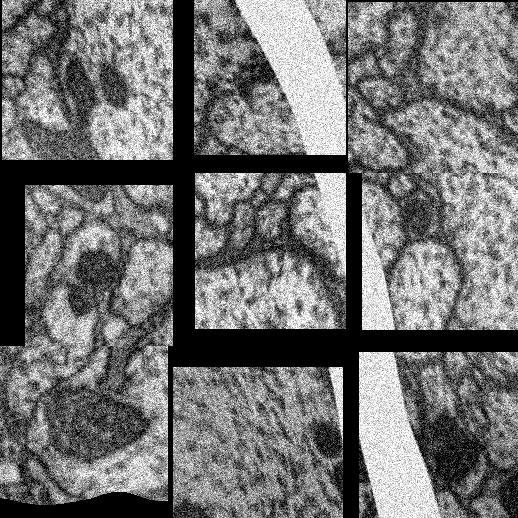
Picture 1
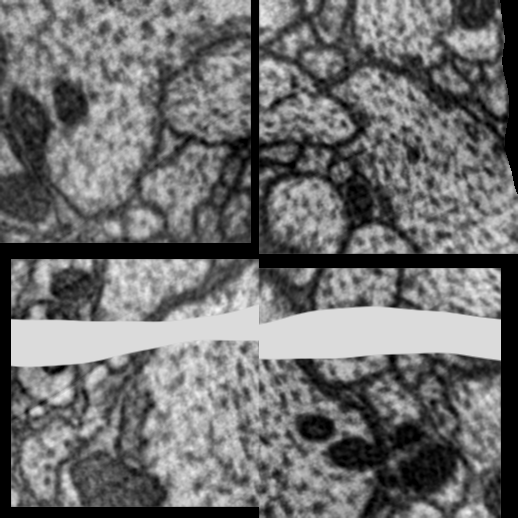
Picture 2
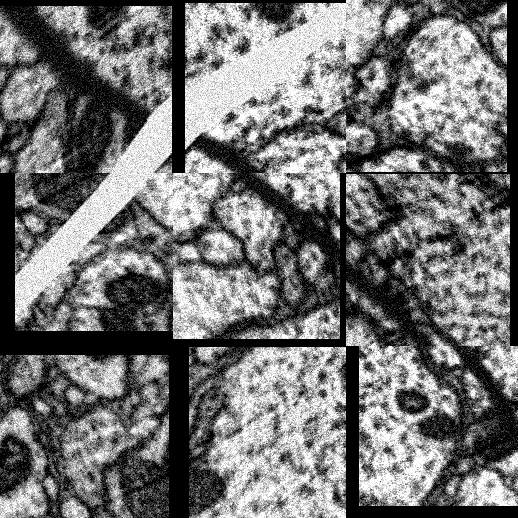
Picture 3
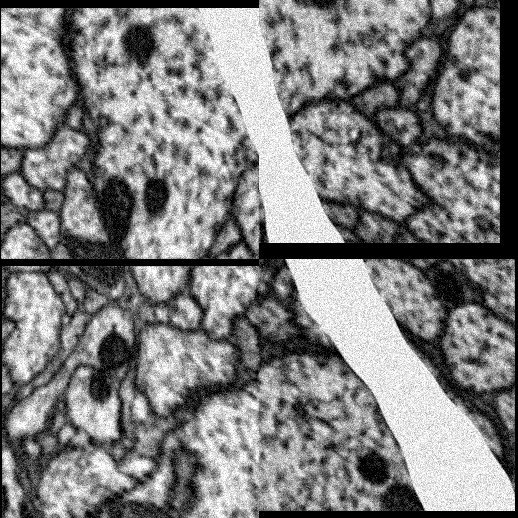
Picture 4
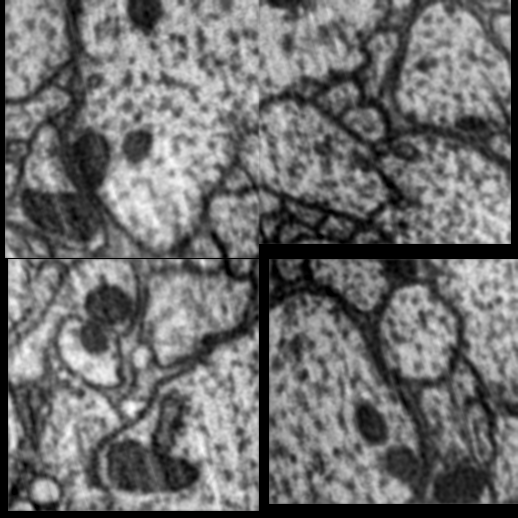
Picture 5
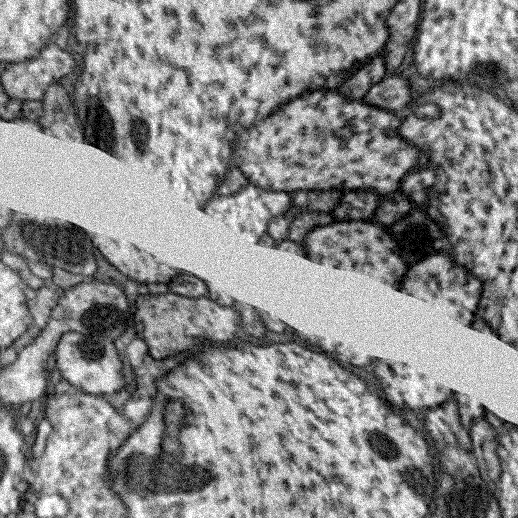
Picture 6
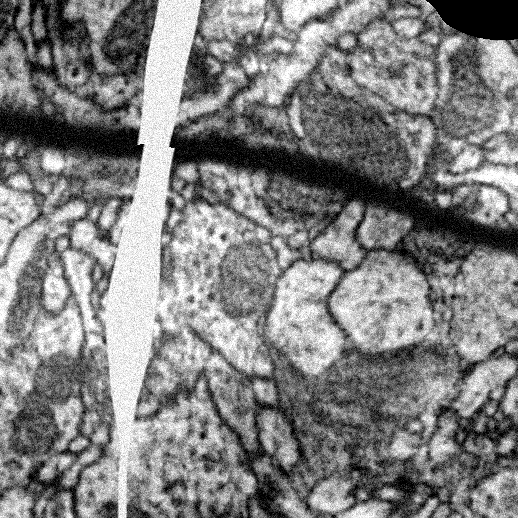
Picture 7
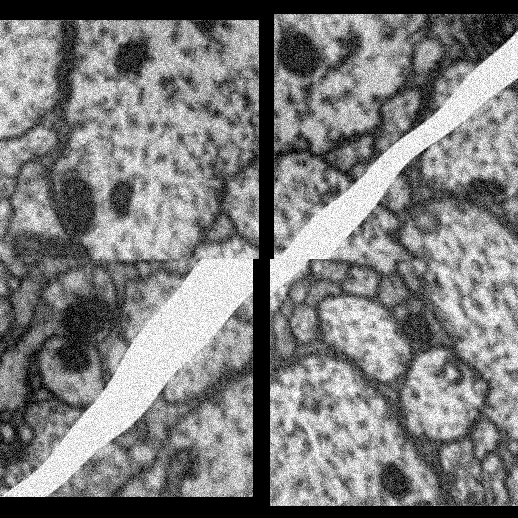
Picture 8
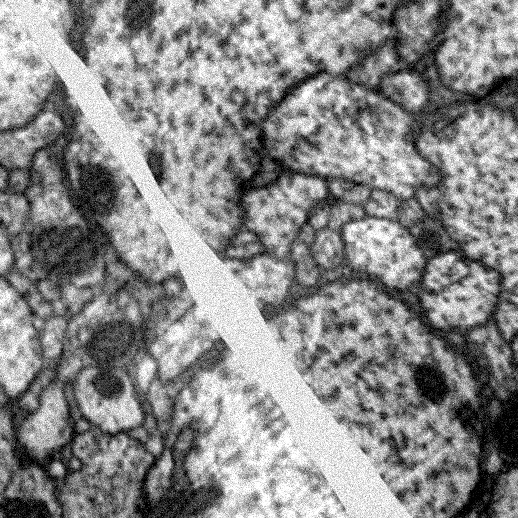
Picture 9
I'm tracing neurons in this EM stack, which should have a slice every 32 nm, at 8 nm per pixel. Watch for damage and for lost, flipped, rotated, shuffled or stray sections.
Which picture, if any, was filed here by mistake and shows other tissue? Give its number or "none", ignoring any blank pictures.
7

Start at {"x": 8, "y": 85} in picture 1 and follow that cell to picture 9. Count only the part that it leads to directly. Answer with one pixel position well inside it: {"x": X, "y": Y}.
{"x": 20, "y": 179}

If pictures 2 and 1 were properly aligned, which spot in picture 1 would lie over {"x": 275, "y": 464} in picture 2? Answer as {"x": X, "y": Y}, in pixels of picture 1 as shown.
{"x": 294, "y": 464}

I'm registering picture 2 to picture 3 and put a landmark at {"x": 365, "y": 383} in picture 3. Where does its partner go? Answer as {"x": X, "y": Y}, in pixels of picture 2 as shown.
{"x": 262, "y": 408}

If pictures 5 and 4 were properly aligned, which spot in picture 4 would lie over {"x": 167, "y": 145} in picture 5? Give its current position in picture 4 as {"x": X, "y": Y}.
{"x": 179, "y": 204}

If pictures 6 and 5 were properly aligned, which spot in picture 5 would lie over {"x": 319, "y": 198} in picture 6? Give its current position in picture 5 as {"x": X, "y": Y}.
{"x": 307, "y": 212}

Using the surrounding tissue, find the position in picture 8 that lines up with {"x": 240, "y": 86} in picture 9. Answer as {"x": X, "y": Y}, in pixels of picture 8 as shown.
{"x": 215, "y": 140}

